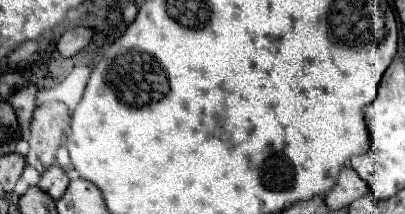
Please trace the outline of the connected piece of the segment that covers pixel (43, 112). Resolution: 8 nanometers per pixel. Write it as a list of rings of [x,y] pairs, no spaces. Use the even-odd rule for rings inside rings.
[[[45,102],[35,108],[31,134],[29,134],[29,154],[27,164],[39,174],[55,162],[55,152],[63,142],[63,130],[69,120],[69,108],[63,102]]]

